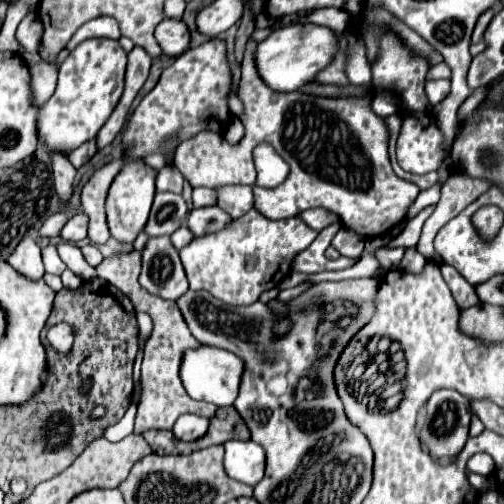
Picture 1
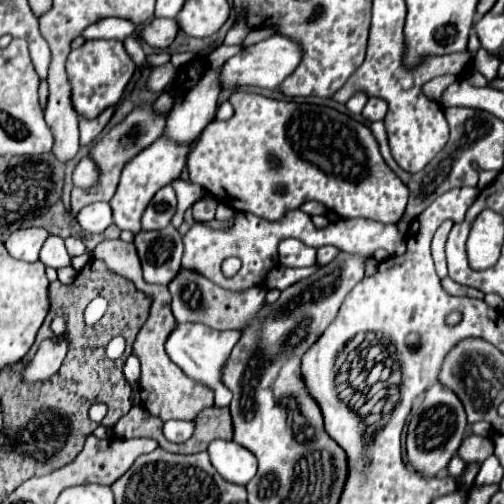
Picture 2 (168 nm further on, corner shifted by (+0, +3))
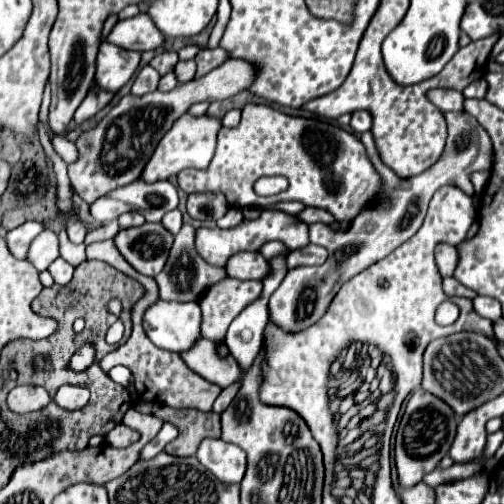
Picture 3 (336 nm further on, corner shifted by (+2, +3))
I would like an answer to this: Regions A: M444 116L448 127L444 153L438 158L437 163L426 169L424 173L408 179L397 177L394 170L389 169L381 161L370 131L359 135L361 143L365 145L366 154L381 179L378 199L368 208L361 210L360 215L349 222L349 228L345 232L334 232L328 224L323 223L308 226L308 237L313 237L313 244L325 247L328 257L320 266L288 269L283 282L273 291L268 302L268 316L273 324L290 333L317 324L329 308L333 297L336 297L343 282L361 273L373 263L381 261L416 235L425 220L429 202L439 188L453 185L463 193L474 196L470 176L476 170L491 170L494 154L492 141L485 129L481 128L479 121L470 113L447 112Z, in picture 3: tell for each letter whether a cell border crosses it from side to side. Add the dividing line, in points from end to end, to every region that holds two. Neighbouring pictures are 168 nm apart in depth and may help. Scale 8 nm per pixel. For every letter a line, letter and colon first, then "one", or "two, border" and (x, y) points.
A: one

